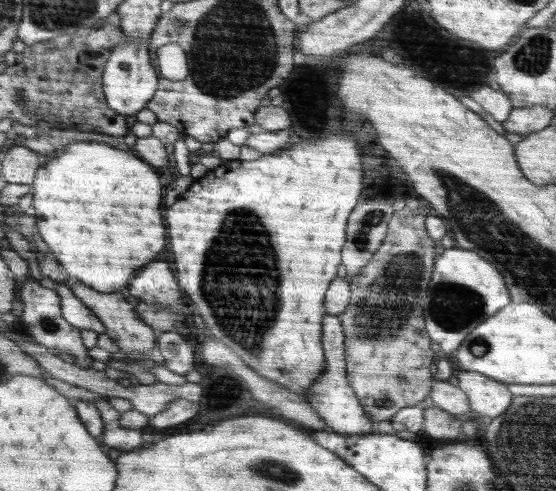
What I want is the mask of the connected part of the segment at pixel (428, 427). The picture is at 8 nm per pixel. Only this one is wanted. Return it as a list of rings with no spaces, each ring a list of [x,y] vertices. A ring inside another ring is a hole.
[[[434,405],[424,408],[424,430],[435,440],[452,441],[462,433],[462,421]]]

